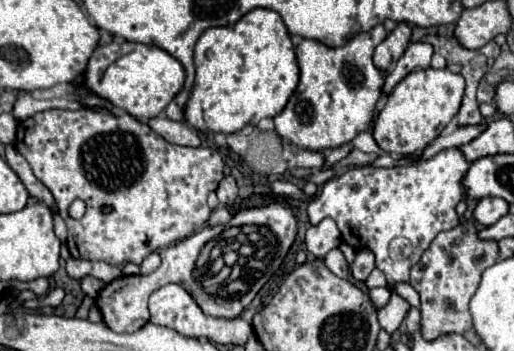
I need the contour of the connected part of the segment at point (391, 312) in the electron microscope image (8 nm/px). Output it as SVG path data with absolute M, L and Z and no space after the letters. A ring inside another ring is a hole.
M391 292L391 298L389 302L383 306L383 308L377 308L377 320L379 320L379 326L383 330L387 330L389 334L393 334L399 324L405 320L405 314L411 306L395 292Z

